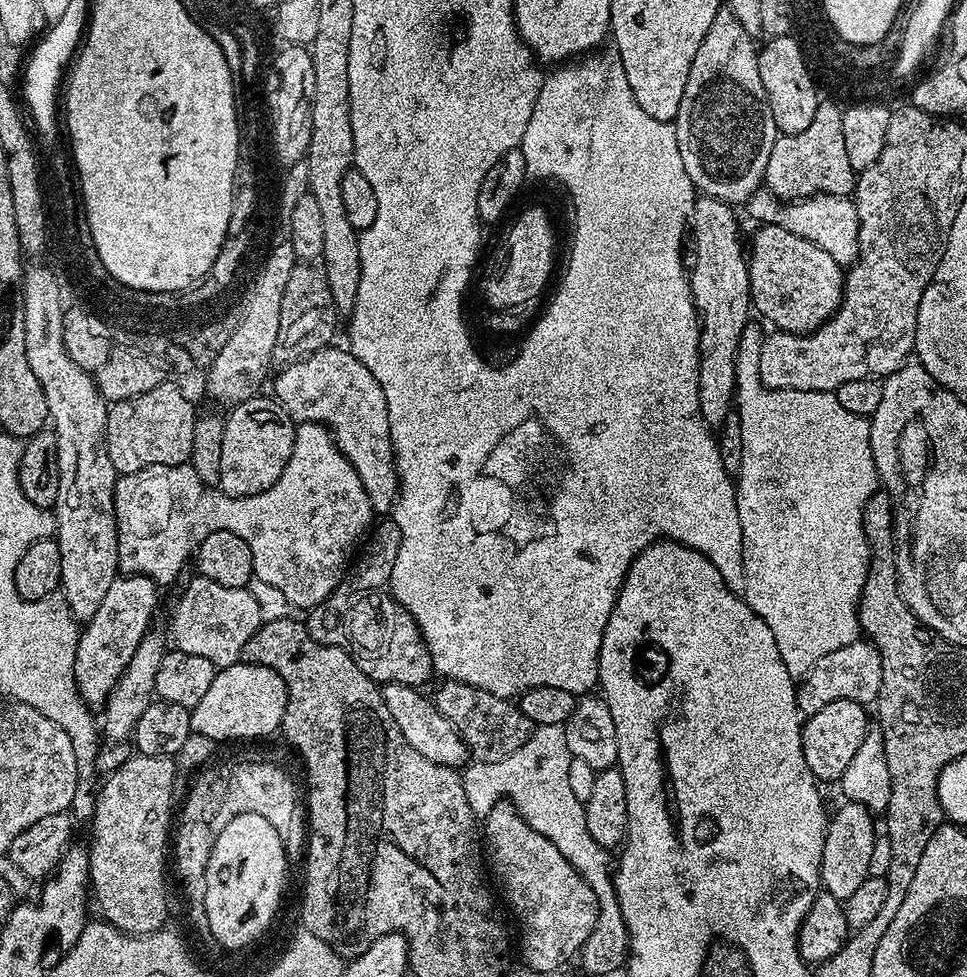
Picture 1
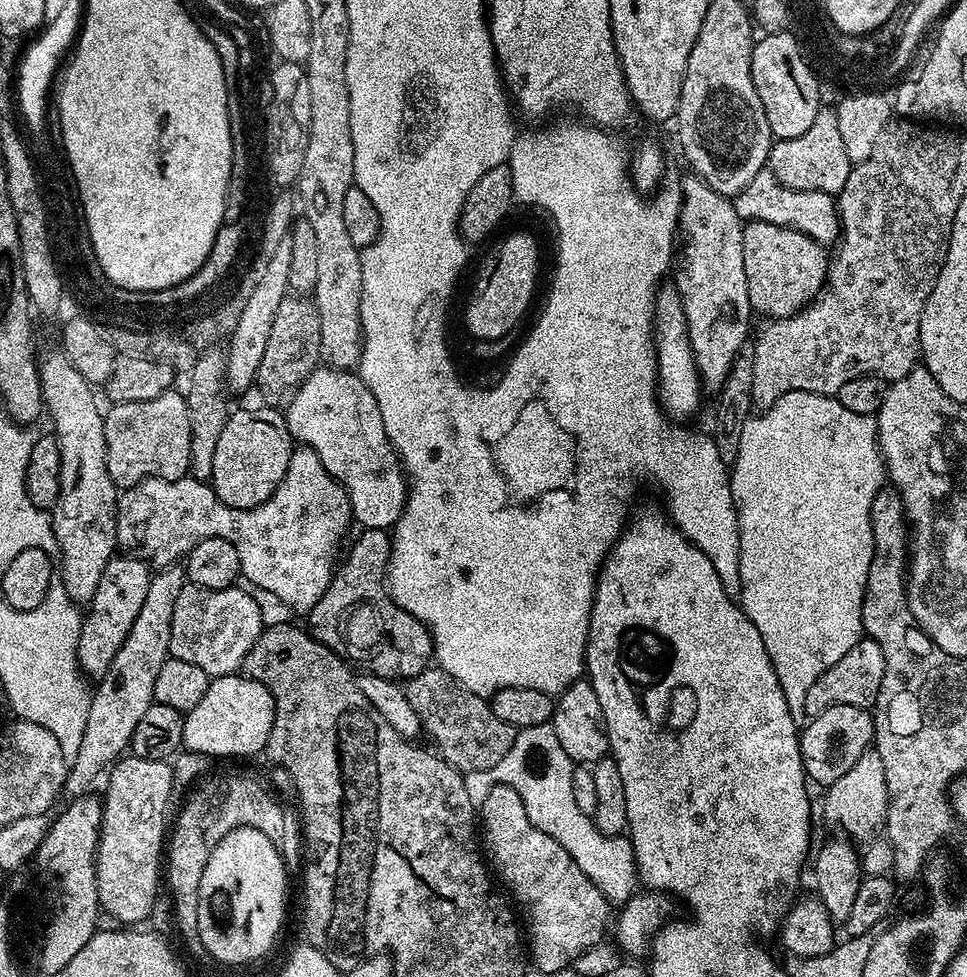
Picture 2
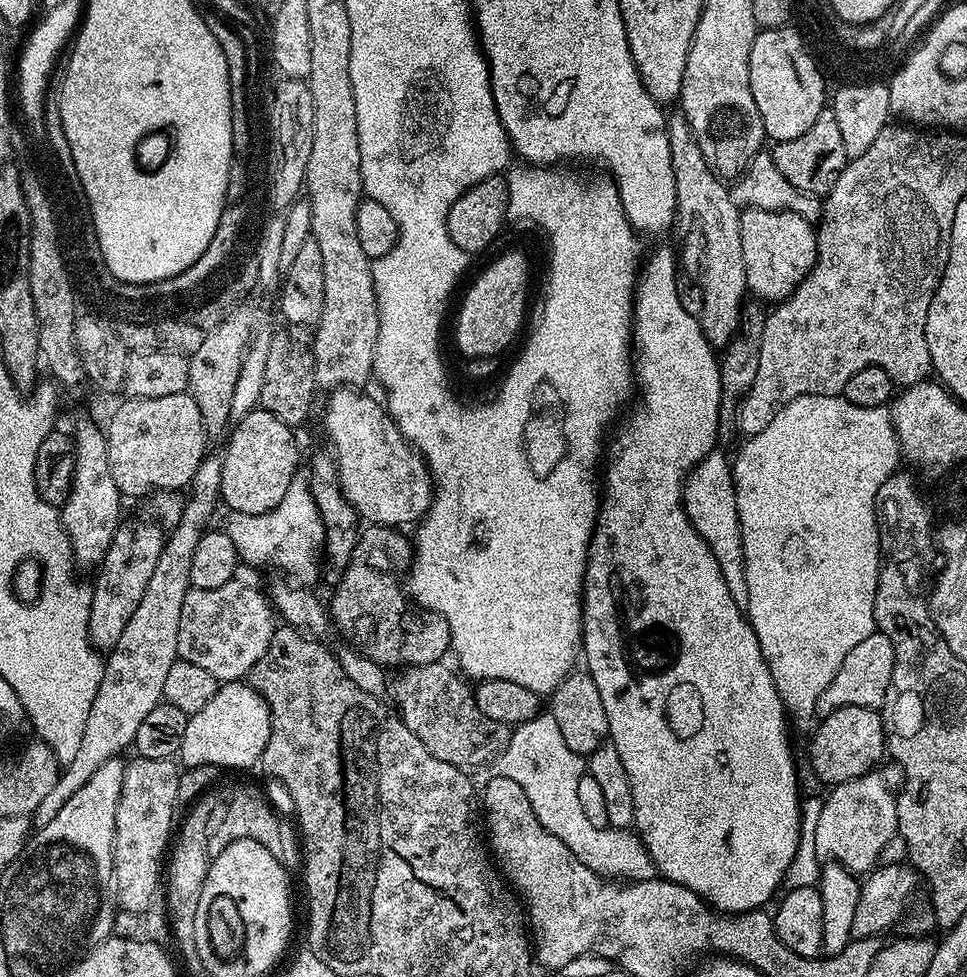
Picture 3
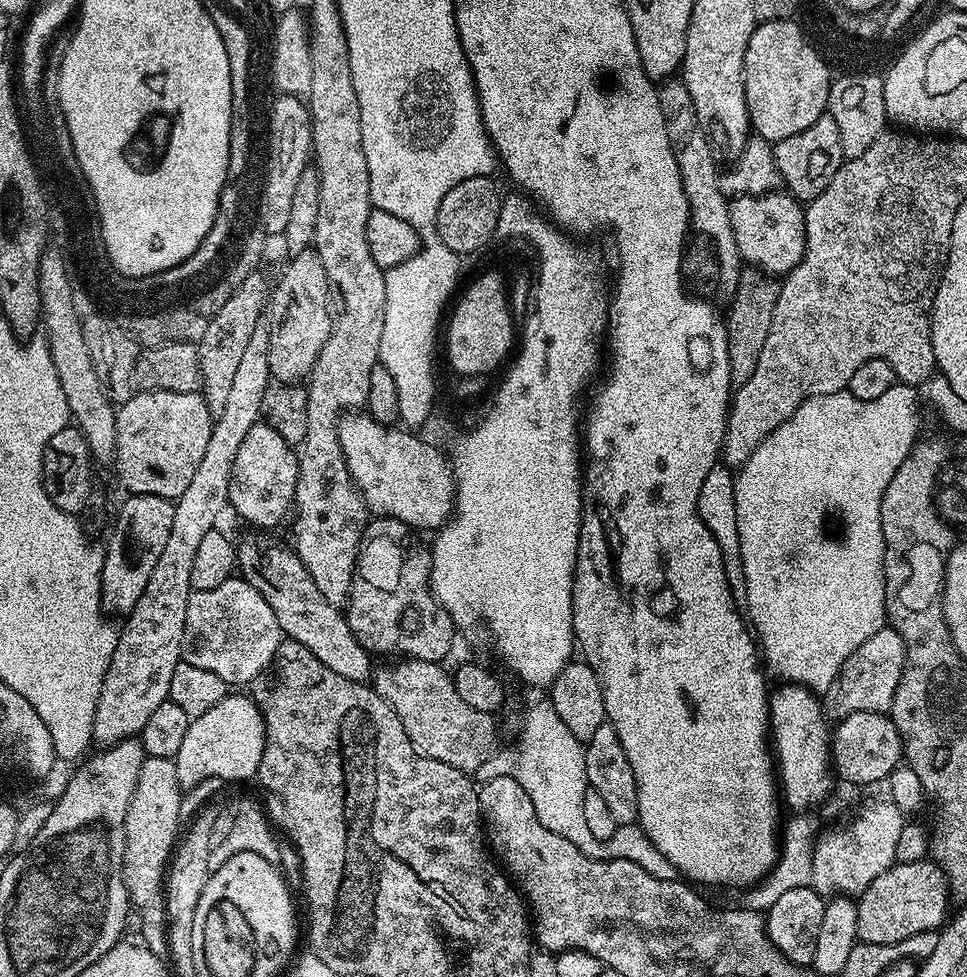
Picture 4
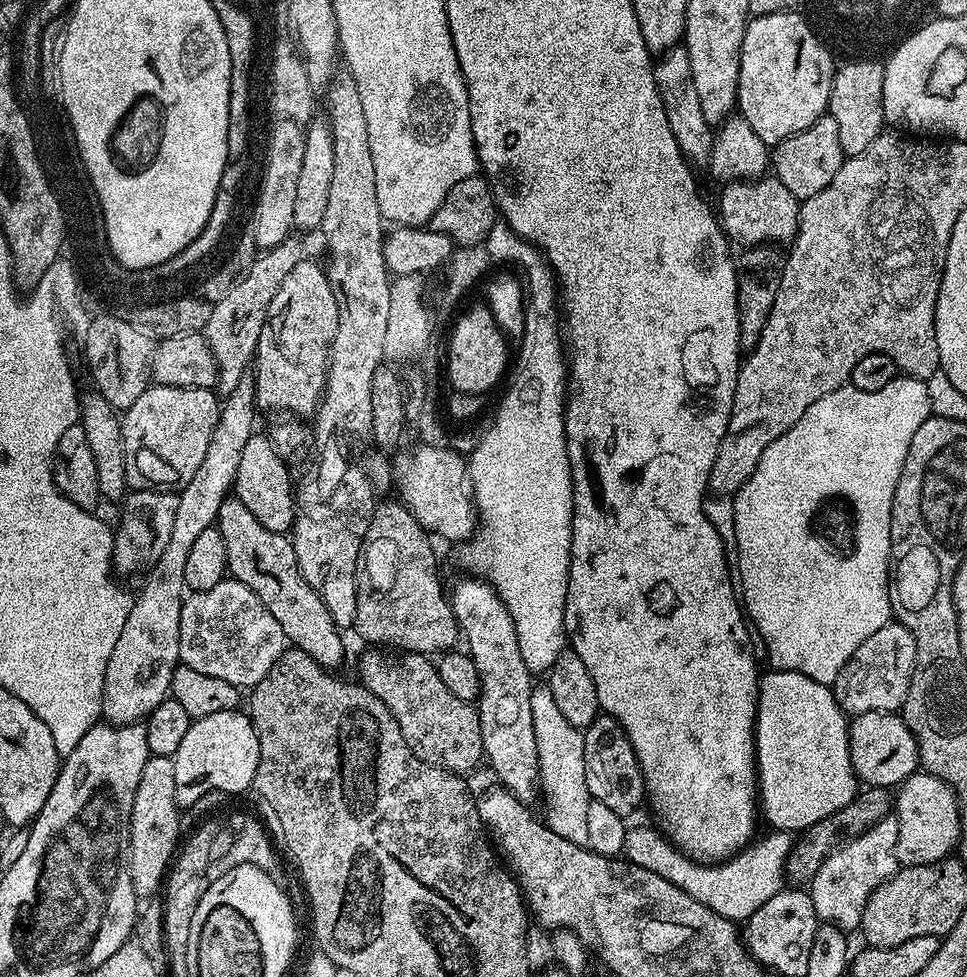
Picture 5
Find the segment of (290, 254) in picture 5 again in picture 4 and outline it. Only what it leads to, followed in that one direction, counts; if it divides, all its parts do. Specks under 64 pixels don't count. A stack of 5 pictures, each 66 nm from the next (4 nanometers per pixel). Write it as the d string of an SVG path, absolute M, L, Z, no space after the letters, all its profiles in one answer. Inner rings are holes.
M257 270L244 279L238 288L231 289L226 306L222 307L220 316L209 329L203 329L198 351L200 353L200 384L198 391L203 396L206 406L213 417L222 414L234 382L242 354L246 350L249 332L252 332L256 315L265 311L266 301L270 296L270 280L263 276L263 271Z

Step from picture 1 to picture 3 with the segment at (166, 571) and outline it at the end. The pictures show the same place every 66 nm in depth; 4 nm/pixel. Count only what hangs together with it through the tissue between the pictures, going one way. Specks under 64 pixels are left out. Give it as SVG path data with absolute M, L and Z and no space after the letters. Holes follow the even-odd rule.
M293 476L286 498L266 514L251 516L241 512L229 515L226 531L234 542L237 557L256 568L281 568L289 577L312 576L316 572L316 555L320 556L324 546L324 524L318 506L311 494L309 477Z

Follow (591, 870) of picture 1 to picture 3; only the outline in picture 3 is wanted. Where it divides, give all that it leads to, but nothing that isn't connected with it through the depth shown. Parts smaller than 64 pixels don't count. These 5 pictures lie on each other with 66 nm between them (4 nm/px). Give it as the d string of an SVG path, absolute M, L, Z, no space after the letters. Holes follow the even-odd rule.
M539 714L532 721L518 724L509 738L509 744L494 761L498 775L514 778L526 790L526 798L534 806L534 814L550 834L554 834L590 870L605 878L619 878L624 882L650 880L657 875L656 865L644 849L644 842L635 831L607 826L599 828L582 814L578 799L578 778L586 775L586 760L562 739L562 730L550 714Z

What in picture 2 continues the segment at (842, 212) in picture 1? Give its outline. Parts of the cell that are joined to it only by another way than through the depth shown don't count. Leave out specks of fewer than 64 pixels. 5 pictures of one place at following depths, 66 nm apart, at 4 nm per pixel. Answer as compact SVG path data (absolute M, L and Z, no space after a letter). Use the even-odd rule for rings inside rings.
M767 166L755 175L746 190L734 197L734 203L741 221L774 222L774 226L798 230L825 246L835 245L840 239L840 209L837 197L830 192L807 192L787 188L782 182L778 182L778 178Z

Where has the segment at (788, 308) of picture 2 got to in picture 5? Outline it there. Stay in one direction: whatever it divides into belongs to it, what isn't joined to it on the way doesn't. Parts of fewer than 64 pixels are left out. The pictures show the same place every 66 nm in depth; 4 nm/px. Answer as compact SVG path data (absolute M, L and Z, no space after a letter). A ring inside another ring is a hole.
M765 174L755 180L736 180L719 189L718 219L724 235L733 245L744 248L784 246L796 237L801 201L796 199L775 175Z

